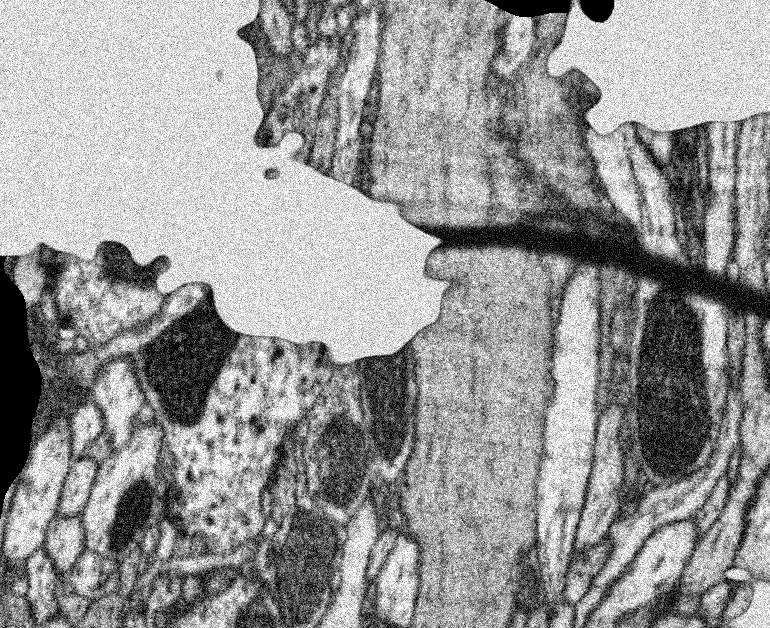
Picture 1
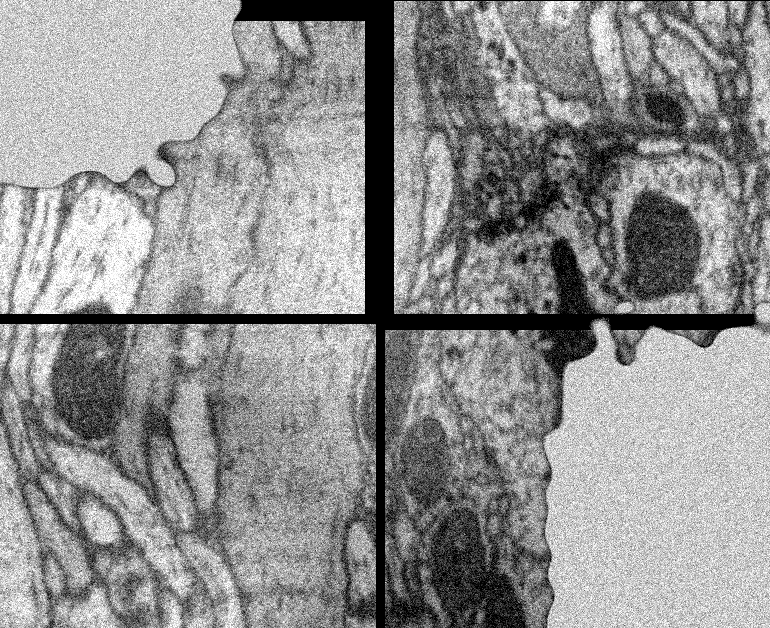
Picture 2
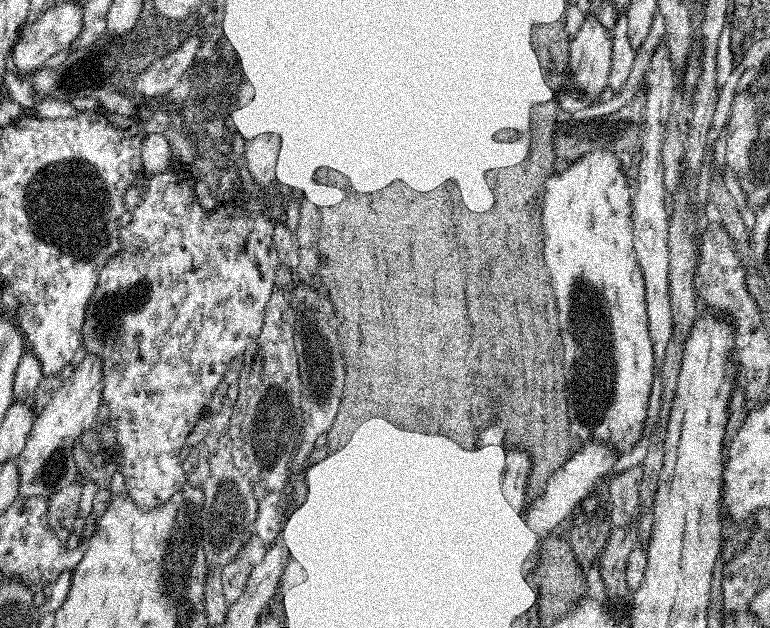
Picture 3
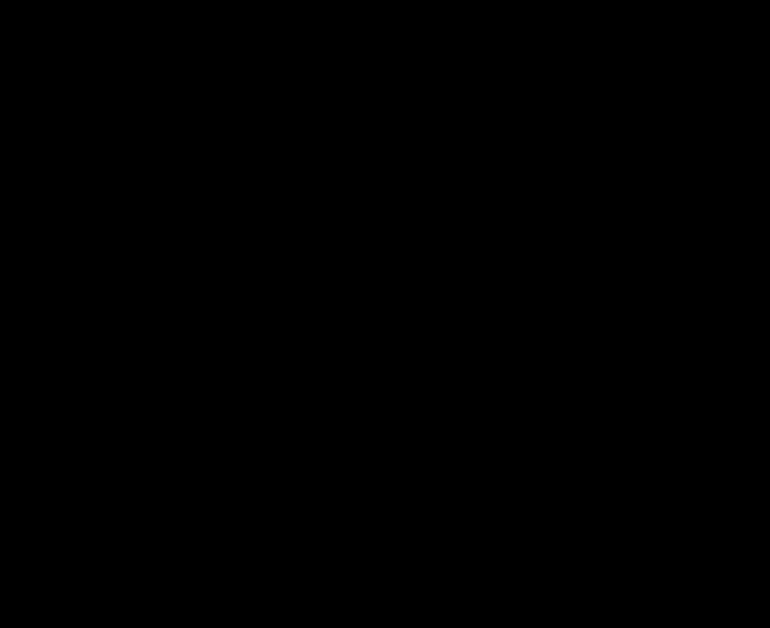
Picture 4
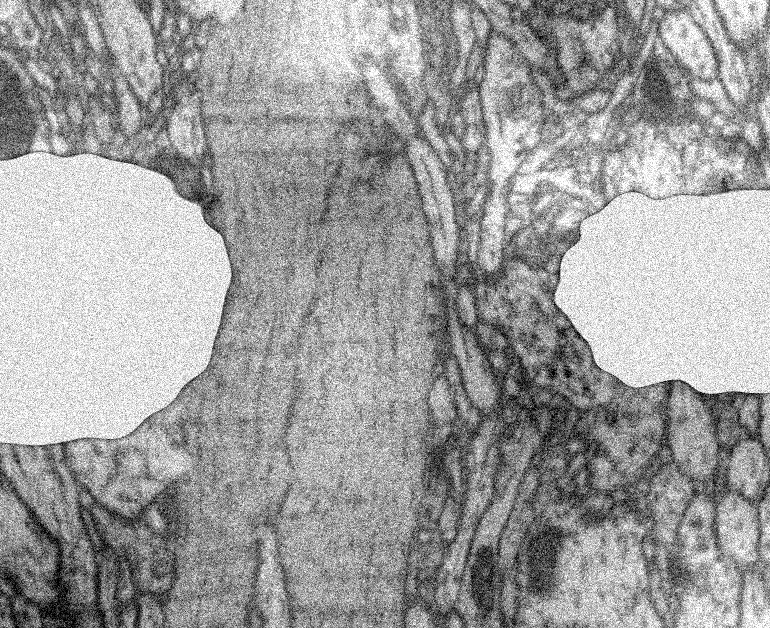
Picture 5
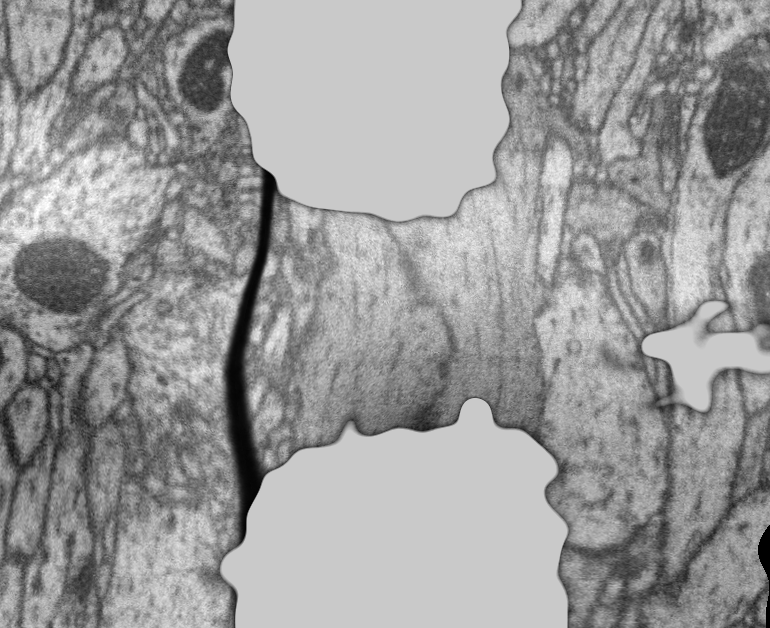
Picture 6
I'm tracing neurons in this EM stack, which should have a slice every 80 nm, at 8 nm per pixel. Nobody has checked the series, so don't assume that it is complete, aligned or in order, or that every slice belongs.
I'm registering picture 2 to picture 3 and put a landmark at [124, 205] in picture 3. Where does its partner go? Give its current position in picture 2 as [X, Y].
[603, 240]

